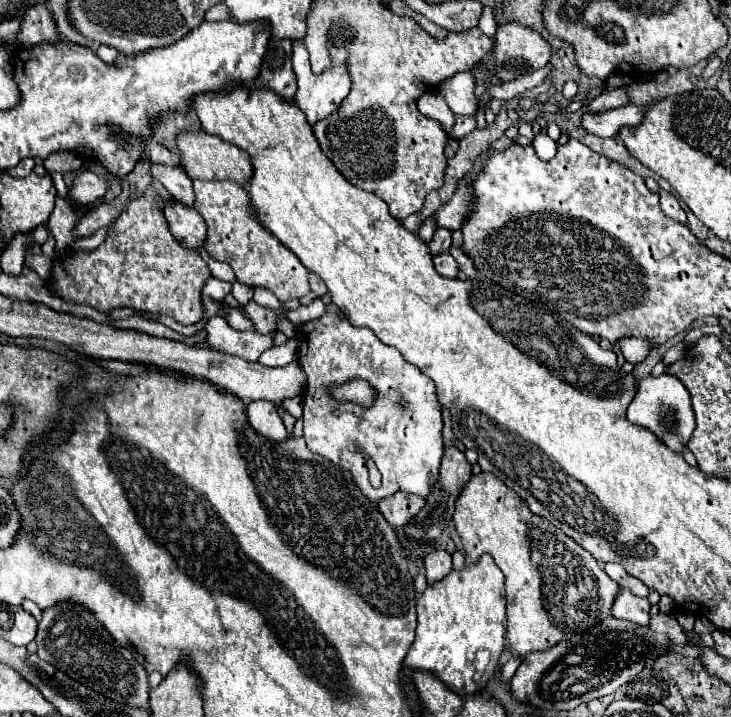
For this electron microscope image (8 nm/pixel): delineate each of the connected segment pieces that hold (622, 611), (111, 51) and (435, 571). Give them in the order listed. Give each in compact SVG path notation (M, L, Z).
M621 588L621 596L613 604L613 616L635 622L639 626L649 626L649 620L651 620L649 608L651 608L651 604L647 598L637 598L629 590Z
M101 44L101 46L97 46L95 54L99 56L99 60L103 60L103 62L107 62L107 64L113 64L119 52L117 52L115 48L109 48L109 46L103 46L103 44Z
M437 544L435 552L425 558L425 574L427 574L427 584L441 582L449 572L453 570L451 566L451 556L447 554L445 546Z

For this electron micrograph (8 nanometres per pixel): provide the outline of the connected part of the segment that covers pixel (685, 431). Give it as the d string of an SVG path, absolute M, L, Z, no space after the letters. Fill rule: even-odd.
M661 374L659 378L647 376L639 382L637 394L627 408L627 420L631 424L637 424L641 428L651 430L659 438L659 442L663 442L671 450L677 450L677 454L681 454L681 456L687 450L689 440L695 432L695 414L691 408L689 392L681 384L679 378L669 376L669 374Z

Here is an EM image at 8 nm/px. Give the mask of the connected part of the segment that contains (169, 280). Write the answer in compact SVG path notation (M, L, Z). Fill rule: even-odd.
M153 180L147 192L141 198L133 198L127 210L109 226L107 238L99 248L55 258L47 286L61 300L89 304L103 314L129 306L171 316L183 326L197 324L203 318L201 288L211 272L197 250L183 248L169 232L161 206L171 200L171 194Z

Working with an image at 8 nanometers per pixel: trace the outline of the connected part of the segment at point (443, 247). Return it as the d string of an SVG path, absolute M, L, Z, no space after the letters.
M437 228L435 234L433 234L433 240L429 242L431 256L441 254L441 252L449 252L449 246L451 246L451 234L449 234L449 230Z

